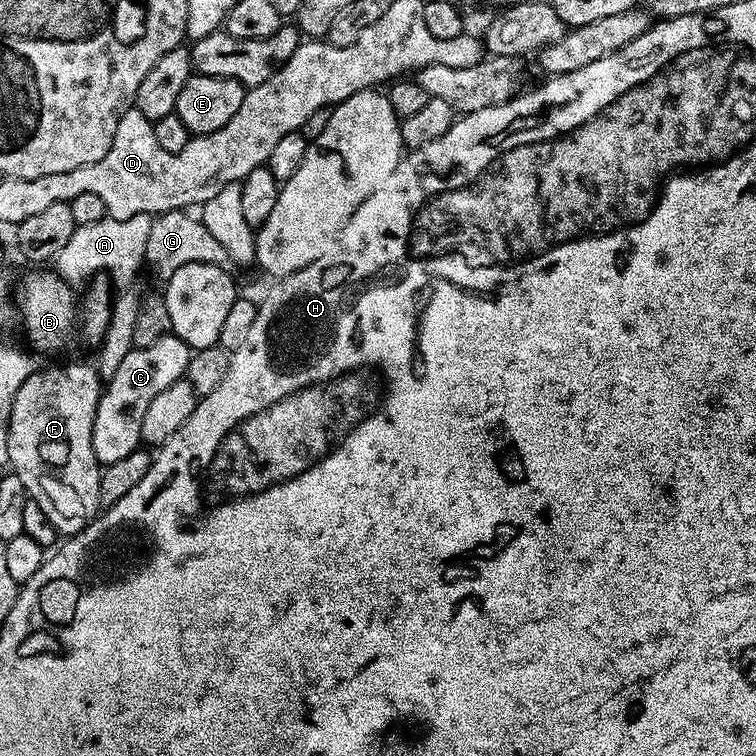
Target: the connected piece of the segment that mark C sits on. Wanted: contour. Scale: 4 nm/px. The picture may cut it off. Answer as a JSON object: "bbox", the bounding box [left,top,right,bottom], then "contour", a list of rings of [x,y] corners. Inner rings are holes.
{"bbox":[92,334,193,466],"contour":[[[171,334],[158,338],[151,346],[133,348],[126,358],[122,358],[114,378],[106,381],[106,387],[100,393],[98,410],[94,418],[92,441],[96,461],[102,466],[119,462],[126,454],[137,451],[142,441],[142,417],[145,416],[150,402],[157,394],[162,394],[166,386],[185,379],[193,349],[182,338]]]}

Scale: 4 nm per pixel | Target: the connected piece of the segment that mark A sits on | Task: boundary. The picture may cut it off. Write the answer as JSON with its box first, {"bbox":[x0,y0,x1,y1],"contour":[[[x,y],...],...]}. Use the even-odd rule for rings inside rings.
{"bbox":[55,214,152,289],"contour":[[[138,214],[129,220],[105,218],[91,226],[76,226],[74,234],[70,234],[70,242],[66,242],[56,255],[55,271],[73,286],[83,285],[103,274],[117,289],[129,287],[135,281],[132,279],[139,274],[140,267],[145,267],[152,222],[151,215]]]}

